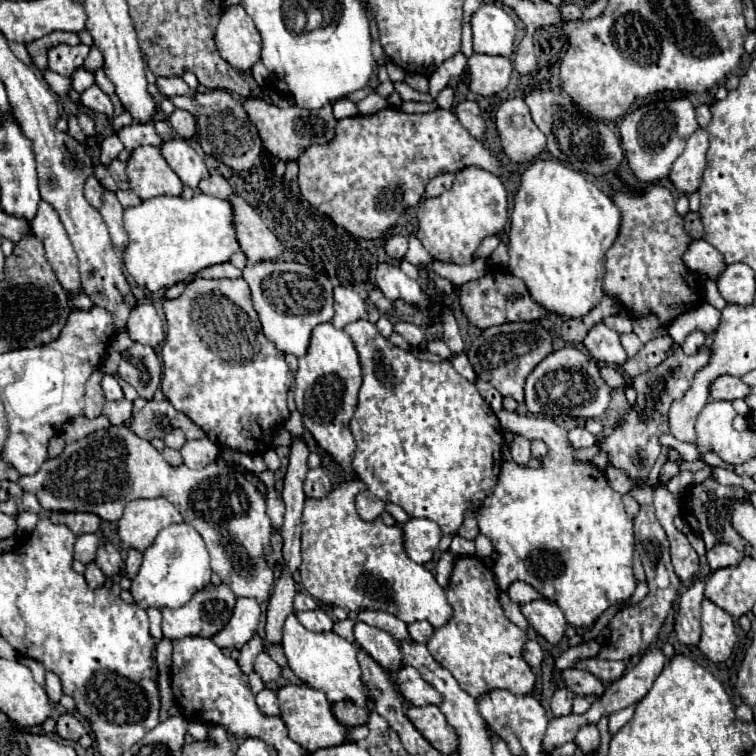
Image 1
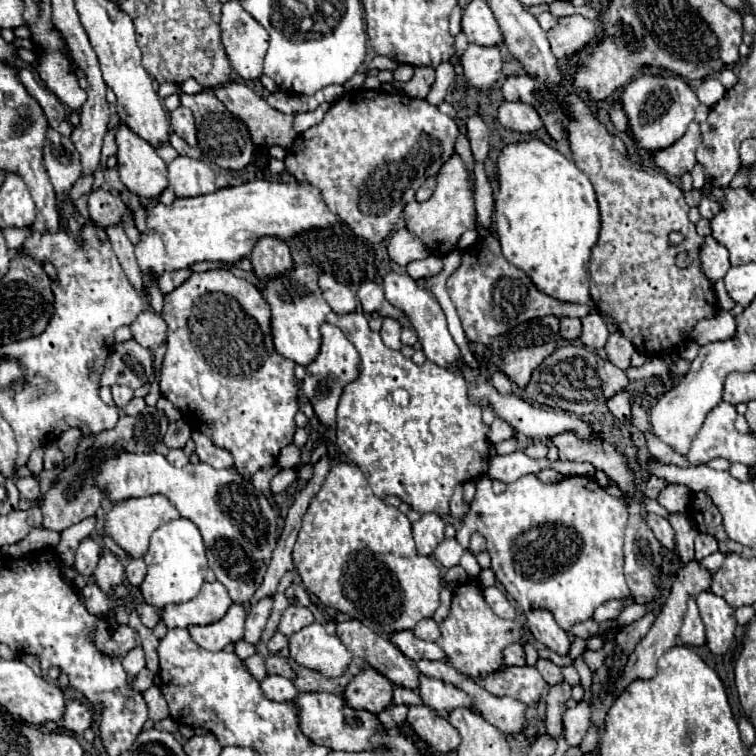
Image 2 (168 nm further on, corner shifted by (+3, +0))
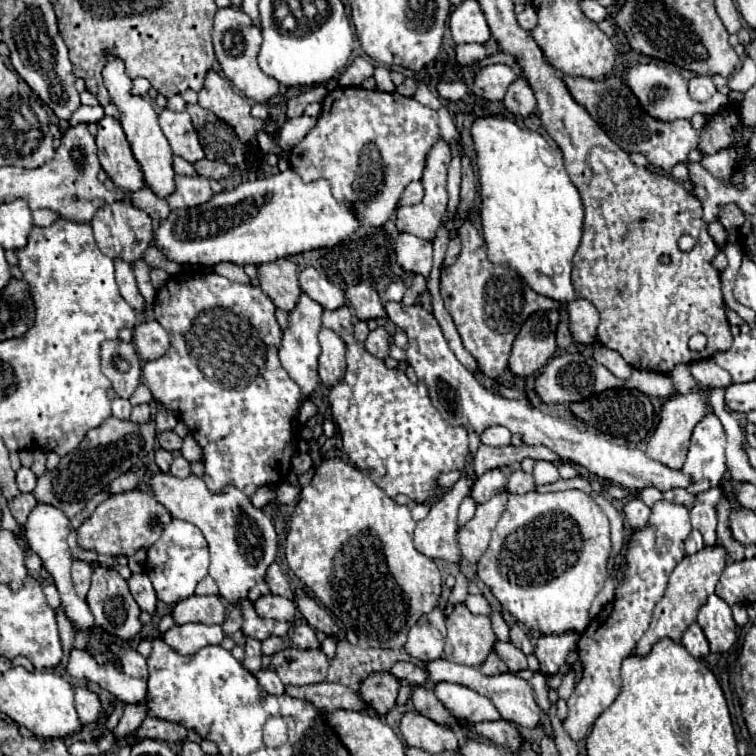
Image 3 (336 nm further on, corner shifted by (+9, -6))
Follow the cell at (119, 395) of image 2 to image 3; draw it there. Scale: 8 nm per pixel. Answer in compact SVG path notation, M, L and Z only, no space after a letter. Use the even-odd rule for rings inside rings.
M115 398L113 400L113 416L119 420L129 420L131 416L131 402L125 398Z

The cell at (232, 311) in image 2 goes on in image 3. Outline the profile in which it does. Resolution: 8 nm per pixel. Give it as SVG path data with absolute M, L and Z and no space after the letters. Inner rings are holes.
M181 272L181 274L171 276L165 282L165 286L159 288L153 310L155 310L157 322L171 334L171 348L159 360L147 362L143 366L143 382L145 382L145 386L149 386L155 400L159 400L171 412L179 414L181 420L185 420L185 424L189 426L189 432L195 436L195 440L203 448L203 464L205 464L203 480L205 480L207 488L211 488L211 492L221 492L225 486L235 486L251 498L255 494L255 490L261 488L261 486L283 484L287 480L289 472L291 472L291 458L293 458L293 454L297 450L297 442L299 442L297 414L299 414L299 406L301 406L301 388L299 388L299 384L295 384L295 380L289 378L289 374L285 372L285 368L279 362L279 344L281 344L283 332L281 332L281 328L275 320L275 304L271 302L271 298L261 288L255 288L251 284L231 282L231 280L227 280L227 278L223 278L215 272L203 272L203 274Z

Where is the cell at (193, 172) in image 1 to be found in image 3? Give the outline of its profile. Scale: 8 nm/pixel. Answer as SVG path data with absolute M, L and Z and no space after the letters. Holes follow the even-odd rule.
M175 176L175 186L177 190L167 198L171 210L195 208L199 204L205 204L213 196L209 180L203 176L195 176L195 178Z

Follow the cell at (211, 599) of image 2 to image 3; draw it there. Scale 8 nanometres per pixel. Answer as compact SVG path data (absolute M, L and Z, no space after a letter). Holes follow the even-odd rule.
M189 596L173 608L175 624L201 622L201 624L223 624L225 606L219 596Z

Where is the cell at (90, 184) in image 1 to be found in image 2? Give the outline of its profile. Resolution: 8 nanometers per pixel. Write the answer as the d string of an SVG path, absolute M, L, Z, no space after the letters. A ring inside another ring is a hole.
M97 188L89 194L87 200L89 206L89 216L97 226L107 228L109 224L121 222L121 214L125 212L125 204L121 202L121 198L113 196L109 190L105 188Z

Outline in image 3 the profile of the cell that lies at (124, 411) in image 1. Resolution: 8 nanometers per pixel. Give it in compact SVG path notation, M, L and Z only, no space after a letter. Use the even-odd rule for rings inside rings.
M141 404L141 406L135 406L133 412L131 412L131 422L135 424L145 424L151 420L151 406L149 404Z

